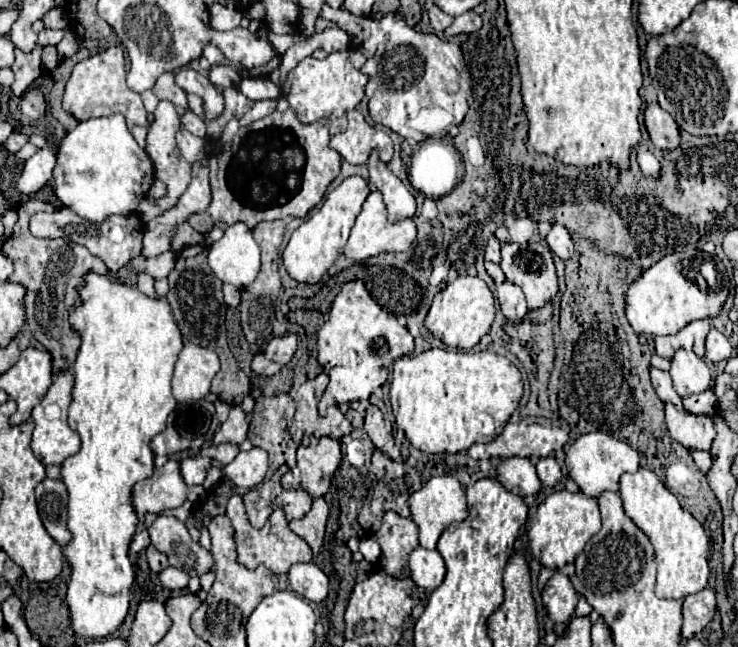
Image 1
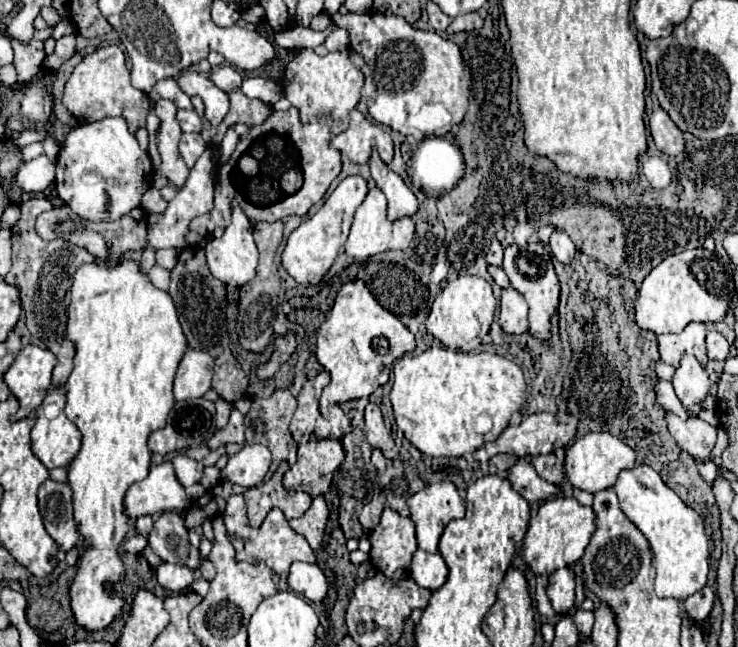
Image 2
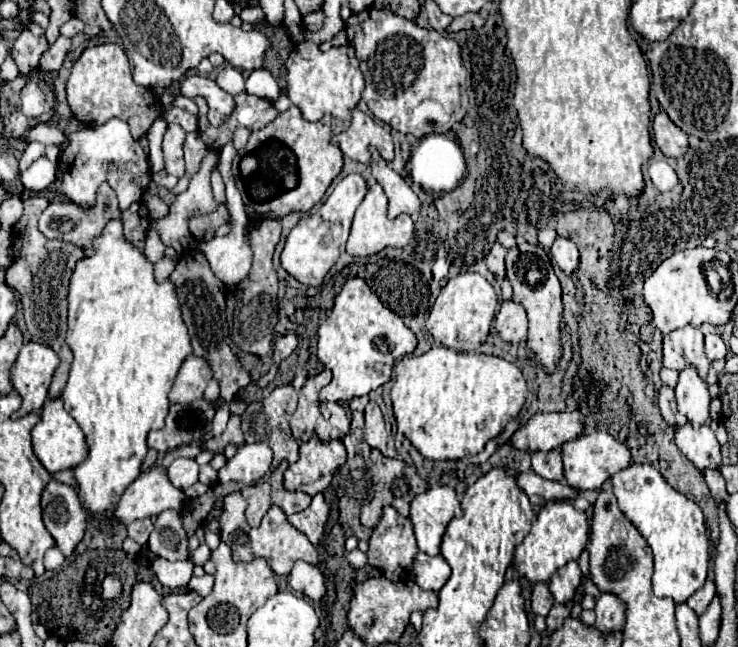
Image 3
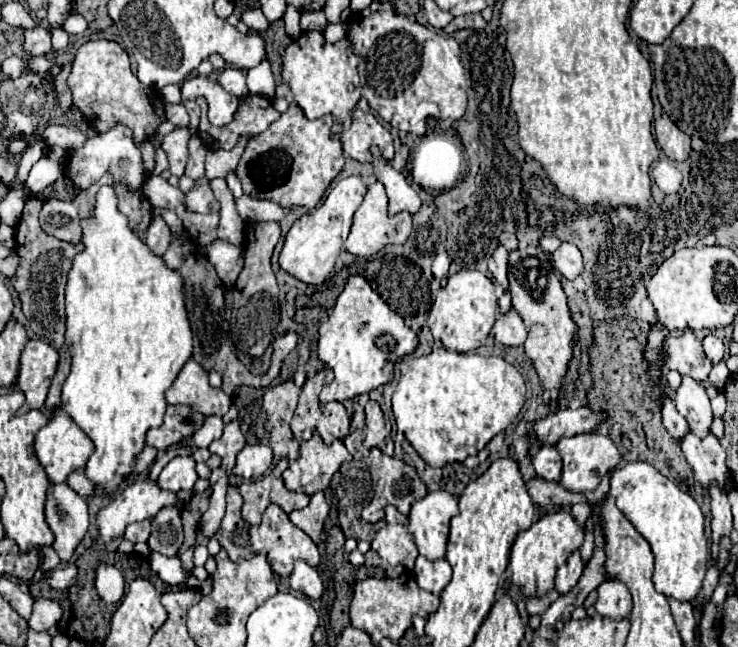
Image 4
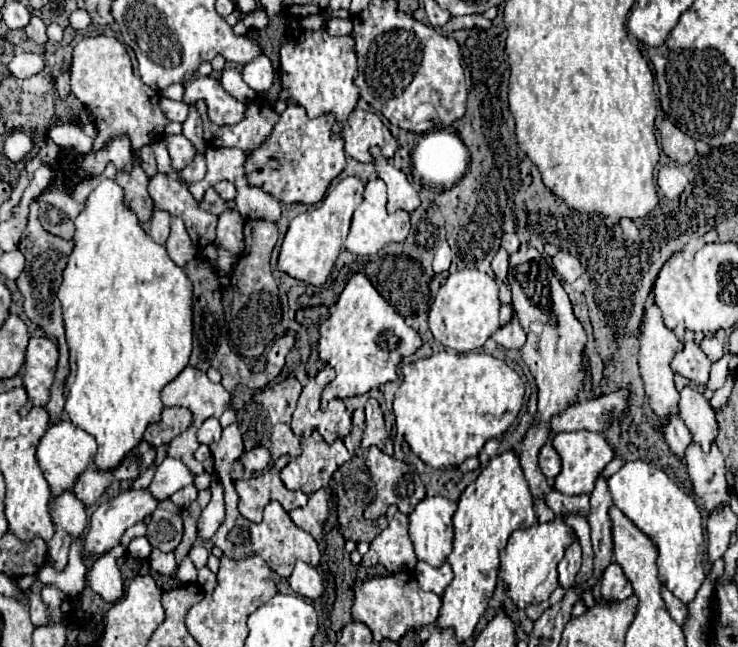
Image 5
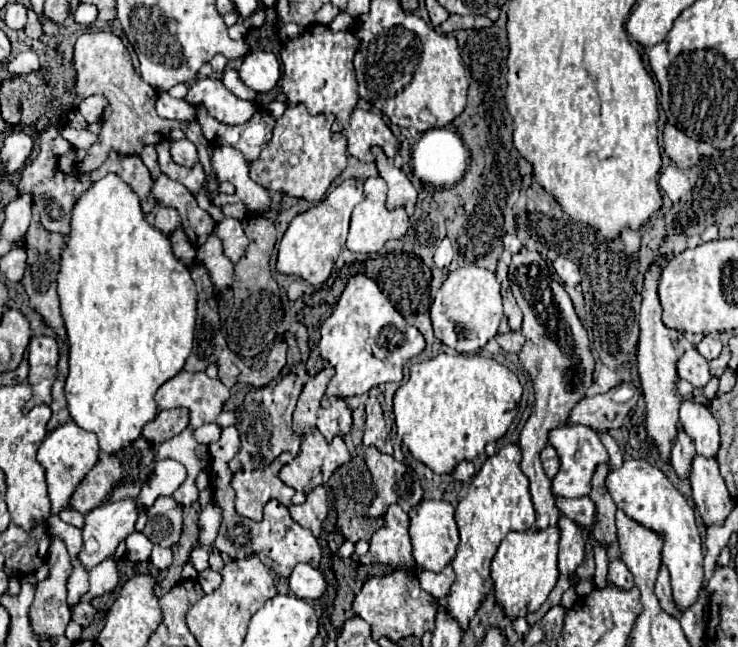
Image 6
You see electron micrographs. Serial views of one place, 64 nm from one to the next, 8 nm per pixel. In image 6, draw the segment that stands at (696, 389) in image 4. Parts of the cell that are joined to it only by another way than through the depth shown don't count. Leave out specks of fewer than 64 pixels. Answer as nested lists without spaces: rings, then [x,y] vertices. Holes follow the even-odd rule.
[[[690,398],[682,400],[680,406],[680,424],[684,426],[686,434],[696,444],[696,452],[702,456],[716,456],[720,446],[718,436],[718,422],[712,416],[710,408],[706,404],[694,402]]]

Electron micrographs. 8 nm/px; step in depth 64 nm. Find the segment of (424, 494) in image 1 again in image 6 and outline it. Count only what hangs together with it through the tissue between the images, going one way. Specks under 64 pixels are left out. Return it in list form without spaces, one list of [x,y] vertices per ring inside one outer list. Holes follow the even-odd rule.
[[[424,500],[418,504],[414,516],[410,518],[410,538],[414,546],[414,560],[418,568],[440,572],[450,564],[458,546],[458,528],[454,522],[454,506],[446,500]]]

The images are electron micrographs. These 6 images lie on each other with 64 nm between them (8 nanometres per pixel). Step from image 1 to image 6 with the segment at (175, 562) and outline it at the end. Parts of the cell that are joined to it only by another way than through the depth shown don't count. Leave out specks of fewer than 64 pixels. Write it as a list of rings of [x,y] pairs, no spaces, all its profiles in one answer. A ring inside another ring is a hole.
[[[160,496],[152,508],[148,508],[148,522],[144,536],[162,548],[172,548],[182,534],[182,508],[172,496]]]

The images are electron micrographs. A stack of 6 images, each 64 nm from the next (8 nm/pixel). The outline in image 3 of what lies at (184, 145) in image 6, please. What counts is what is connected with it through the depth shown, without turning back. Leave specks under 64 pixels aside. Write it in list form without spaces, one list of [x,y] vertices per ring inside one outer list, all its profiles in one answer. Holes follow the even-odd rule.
[[[168,124],[168,130],[162,140],[164,150],[164,168],[168,174],[182,178],[184,176],[184,156],[182,156],[182,144],[184,144],[186,132],[178,124]]]

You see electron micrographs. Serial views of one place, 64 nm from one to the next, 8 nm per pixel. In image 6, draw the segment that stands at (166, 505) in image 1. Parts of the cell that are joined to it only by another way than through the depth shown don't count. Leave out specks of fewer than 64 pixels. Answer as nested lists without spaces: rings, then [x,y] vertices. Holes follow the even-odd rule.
[[[136,498],[104,502],[98,508],[94,508],[92,512],[88,512],[84,528],[82,528],[82,536],[84,536],[84,546],[82,546],[82,552],[80,552],[82,564],[90,570],[96,564],[100,564],[102,560],[106,560],[108,556],[112,556],[114,550],[118,548],[120,540],[124,540],[128,534],[134,532],[134,524],[136,524],[140,512],[144,512],[144,508],[136,502]]]

